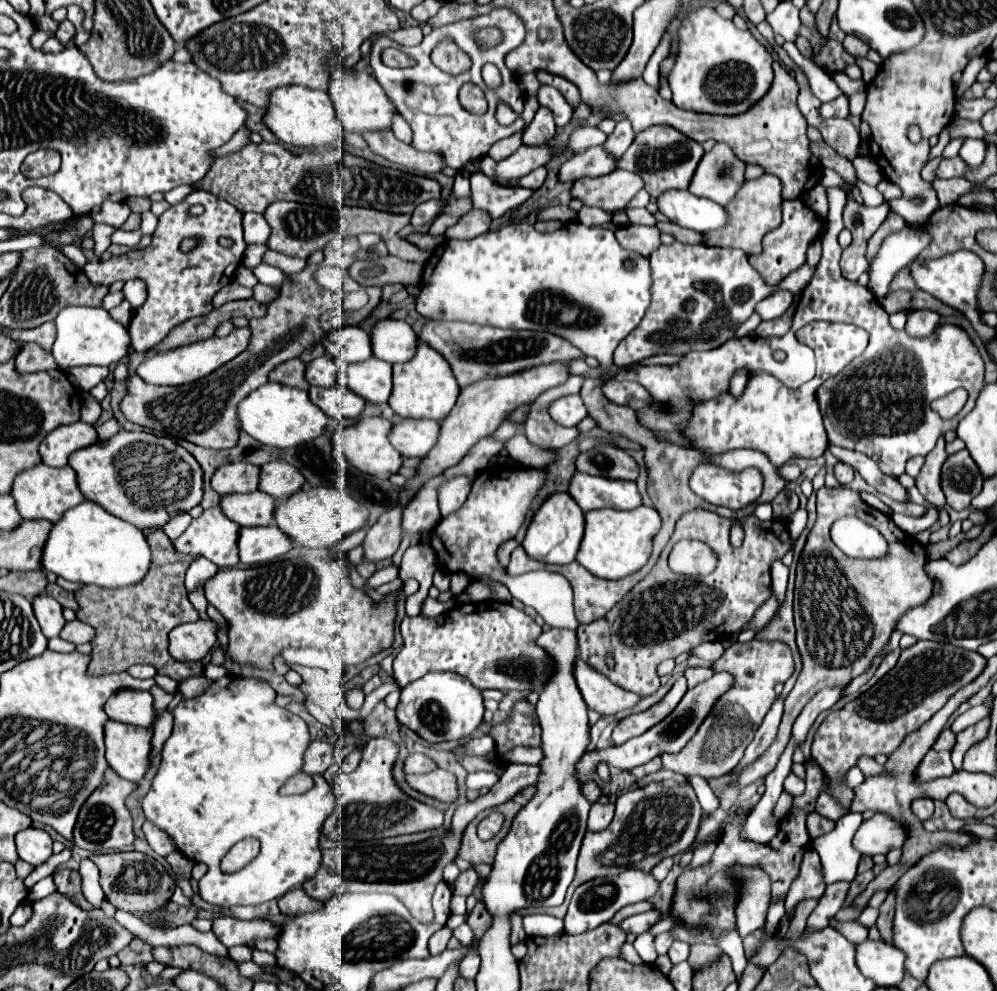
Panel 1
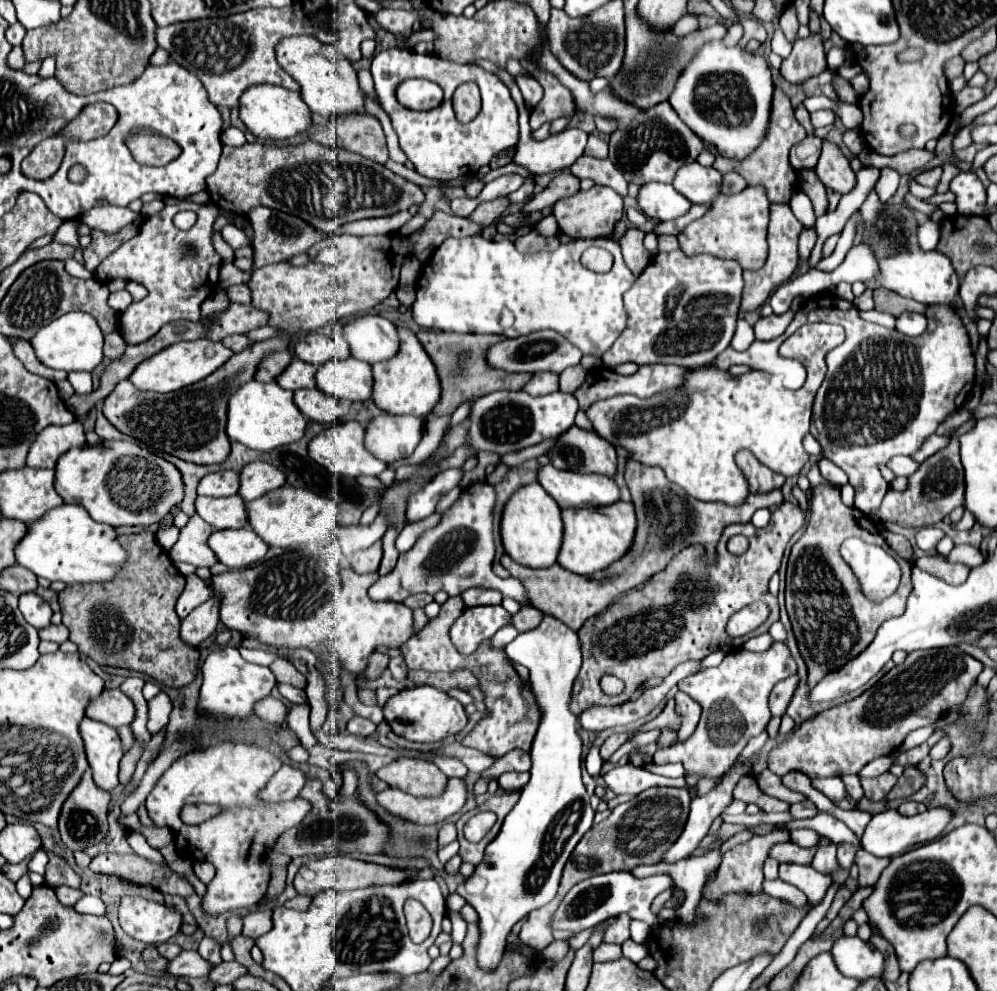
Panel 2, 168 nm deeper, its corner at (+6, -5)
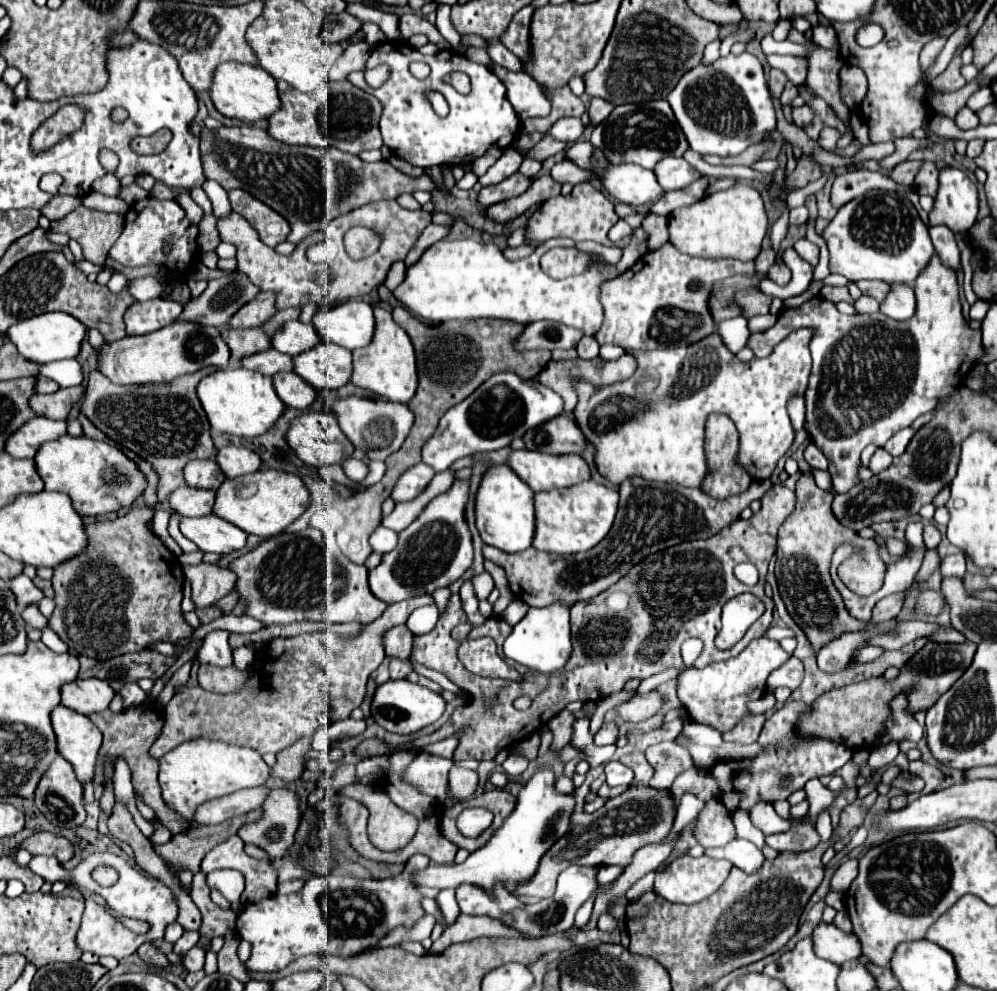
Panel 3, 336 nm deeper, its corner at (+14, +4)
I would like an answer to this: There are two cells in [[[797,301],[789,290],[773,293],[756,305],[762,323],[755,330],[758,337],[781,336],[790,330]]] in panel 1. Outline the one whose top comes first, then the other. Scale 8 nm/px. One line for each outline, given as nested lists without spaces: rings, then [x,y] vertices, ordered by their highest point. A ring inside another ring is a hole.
[[[783,290],[773,293],[772,296],[765,297],[756,305],[756,312],[761,316],[763,321],[776,319],[783,316],[791,304],[795,301],[795,297],[789,290]]]
[[[795,300],[791,307],[784,312],[783,316],[776,317],[776,319],[771,319],[769,321],[761,321],[758,328],[755,330],[756,336],[758,337],[773,337],[781,336],[790,330],[792,325],[792,320],[794,317],[797,301]]]

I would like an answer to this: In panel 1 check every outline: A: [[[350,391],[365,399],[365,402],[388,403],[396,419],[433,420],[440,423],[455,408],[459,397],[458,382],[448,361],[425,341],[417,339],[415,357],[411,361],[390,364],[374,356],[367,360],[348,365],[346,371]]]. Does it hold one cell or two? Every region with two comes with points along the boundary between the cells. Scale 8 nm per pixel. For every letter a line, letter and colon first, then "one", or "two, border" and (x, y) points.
A: two, border (392, 364), (392, 386), (387, 402)

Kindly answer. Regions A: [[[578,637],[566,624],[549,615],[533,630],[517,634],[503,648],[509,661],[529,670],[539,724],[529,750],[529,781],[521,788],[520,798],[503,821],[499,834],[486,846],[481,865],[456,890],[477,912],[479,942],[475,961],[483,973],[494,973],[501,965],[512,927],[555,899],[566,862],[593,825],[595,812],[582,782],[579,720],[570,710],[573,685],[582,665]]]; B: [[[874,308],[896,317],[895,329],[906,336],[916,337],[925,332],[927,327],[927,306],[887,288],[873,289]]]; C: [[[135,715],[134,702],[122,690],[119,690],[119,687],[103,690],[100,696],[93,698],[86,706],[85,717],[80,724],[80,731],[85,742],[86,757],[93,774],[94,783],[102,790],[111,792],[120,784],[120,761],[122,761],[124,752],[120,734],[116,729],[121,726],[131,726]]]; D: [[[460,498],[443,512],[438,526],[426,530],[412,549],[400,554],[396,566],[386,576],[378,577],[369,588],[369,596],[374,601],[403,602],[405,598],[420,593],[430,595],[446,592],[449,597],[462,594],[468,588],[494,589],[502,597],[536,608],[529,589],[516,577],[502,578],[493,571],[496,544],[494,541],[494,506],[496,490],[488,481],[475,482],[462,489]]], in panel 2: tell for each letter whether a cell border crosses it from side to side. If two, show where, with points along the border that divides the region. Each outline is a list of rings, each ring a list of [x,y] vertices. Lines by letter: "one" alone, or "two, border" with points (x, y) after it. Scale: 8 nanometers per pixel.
A: one
B: two, border (925, 314), (905, 311), (896, 317)
C: two, border (85, 717), (87, 716), (116, 728)
D: one

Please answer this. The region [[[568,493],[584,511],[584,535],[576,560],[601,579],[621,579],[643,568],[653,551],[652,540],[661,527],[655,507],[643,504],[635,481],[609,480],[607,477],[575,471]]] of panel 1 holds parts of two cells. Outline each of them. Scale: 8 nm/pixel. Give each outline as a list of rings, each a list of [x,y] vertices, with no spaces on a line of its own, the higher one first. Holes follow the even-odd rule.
[[[577,470],[570,479],[568,493],[584,512],[605,508],[631,510],[643,505],[635,481],[609,480]]]
[[[640,505],[636,509],[597,509],[584,512],[584,535],[576,560],[592,575],[601,579],[621,579],[643,568],[653,551],[652,540],[661,527],[655,507]]]

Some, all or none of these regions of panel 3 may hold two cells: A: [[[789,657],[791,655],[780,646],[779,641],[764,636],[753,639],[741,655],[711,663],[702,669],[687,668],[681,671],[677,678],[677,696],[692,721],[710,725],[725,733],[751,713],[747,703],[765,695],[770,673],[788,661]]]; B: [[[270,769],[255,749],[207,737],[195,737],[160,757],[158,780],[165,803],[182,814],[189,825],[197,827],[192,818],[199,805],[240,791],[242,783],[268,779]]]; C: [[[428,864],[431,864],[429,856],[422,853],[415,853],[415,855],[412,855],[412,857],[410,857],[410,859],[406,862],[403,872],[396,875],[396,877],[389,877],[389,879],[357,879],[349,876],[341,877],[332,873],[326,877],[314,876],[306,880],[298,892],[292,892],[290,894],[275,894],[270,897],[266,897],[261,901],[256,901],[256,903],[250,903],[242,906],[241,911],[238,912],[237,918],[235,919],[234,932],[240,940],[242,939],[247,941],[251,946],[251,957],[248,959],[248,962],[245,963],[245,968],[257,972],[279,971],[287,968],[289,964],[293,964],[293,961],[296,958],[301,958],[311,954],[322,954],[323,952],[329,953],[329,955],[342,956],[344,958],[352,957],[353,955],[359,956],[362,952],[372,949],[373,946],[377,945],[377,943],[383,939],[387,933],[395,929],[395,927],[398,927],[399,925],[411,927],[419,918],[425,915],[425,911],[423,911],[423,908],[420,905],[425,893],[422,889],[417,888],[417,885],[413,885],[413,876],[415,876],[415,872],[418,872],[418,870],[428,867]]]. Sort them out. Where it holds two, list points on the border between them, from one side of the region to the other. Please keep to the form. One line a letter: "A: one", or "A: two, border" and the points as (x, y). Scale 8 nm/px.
A: one
B: one
C: one

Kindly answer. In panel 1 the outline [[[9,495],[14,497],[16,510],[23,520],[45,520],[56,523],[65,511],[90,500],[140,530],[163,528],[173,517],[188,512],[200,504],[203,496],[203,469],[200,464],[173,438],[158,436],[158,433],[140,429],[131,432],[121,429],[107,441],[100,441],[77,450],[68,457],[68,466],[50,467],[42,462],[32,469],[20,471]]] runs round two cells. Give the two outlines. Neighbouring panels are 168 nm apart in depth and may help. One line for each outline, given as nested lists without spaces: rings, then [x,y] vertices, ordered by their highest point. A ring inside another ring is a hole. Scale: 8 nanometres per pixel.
[[[121,429],[107,441],[100,441],[77,450],[68,457],[68,466],[76,473],[77,485],[85,500],[90,500],[140,530],[163,528],[173,517],[188,512],[200,504],[203,496],[203,469],[200,464],[173,438],[140,429],[131,432]]]
[[[42,462],[32,469],[20,471],[9,495],[14,497],[16,510],[23,520],[45,520],[56,523],[63,518],[65,511],[80,505],[85,500],[76,481],[76,473],[70,466],[50,467]]]

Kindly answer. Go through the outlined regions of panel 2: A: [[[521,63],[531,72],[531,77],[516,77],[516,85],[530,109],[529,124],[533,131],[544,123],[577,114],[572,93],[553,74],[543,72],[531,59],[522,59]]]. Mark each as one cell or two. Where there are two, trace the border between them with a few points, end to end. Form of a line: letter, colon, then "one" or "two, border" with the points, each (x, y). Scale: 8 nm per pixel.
A: two, border (531, 77), (534, 77), (540, 84), (543, 89), (543, 95), (530, 110)

